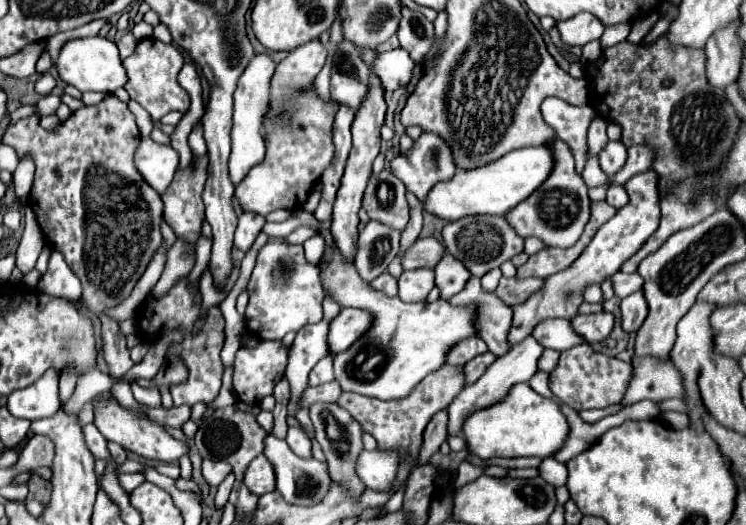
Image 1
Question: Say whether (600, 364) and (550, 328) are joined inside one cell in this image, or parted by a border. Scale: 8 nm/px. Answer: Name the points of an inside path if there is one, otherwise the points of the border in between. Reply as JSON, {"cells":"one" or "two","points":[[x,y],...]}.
{"cells":"two","points":[[560,352],[566,351],[571,347],[579,346],[581,343],[584,342]]}

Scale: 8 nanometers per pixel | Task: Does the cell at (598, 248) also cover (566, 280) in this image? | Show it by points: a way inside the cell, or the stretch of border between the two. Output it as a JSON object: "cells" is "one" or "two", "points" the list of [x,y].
{"cells":"one","points":[[585,264]]}

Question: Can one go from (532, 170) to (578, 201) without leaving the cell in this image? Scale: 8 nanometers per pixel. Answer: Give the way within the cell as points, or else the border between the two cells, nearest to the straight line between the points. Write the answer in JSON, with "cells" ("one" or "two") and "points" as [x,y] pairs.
{"cells":"two","points":[[525,199],[537,187],[540,187],[543,181],[547,180],[551,169],[554,168],[554,156],[552,156],[550,149]]}

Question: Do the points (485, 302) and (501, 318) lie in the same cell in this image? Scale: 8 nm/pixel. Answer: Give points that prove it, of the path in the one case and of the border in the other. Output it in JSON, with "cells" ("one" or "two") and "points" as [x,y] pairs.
{"cells":"one","points":[[492,309]]}

